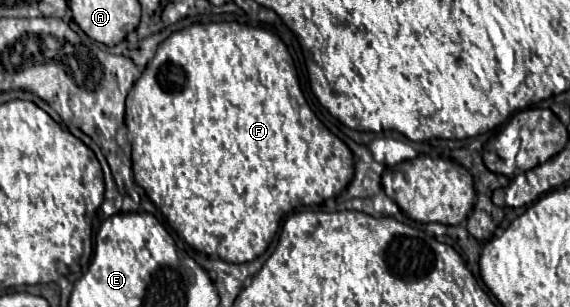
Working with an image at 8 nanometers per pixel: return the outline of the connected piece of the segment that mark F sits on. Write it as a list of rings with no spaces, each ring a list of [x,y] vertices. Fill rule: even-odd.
[[[211,22],[211,24],[193,24],[185,30],[171,34],[155,52],[155,58],[147,64],[141,78],[135,82],[131,94],[126,98],[125,122],[128,128],[128,139],[132,147],[131,159],[135,182],[147,192],[151,202],[163,212],[169,226],[195,250],[209,256],[219,256],[225,262],[251,262],[263,254],[277,234],[281,220],[290,213],[312,205],[319,205],[323,200],[337,196],[353,178],[353,154],[351,150],[333,136],[321,120],[309,108],[293,66],[293,58],[287,52],[283,40],[263,28],[251,28],[239,22]]]

